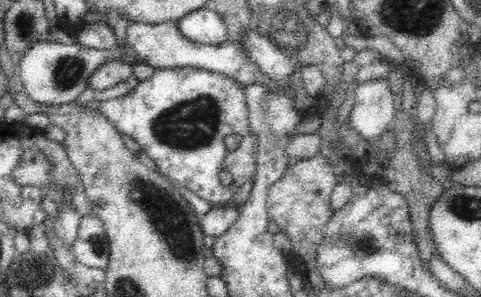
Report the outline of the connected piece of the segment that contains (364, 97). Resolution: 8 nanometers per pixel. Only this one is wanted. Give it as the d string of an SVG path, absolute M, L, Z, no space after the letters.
M376 79L376 81L368 81L362 83L355 88L355 103L349 105L349 126L359 133L363 141L374 145L376 141L380 141L382 133L389 129L394 119L394 97L389 90L387 79Z

